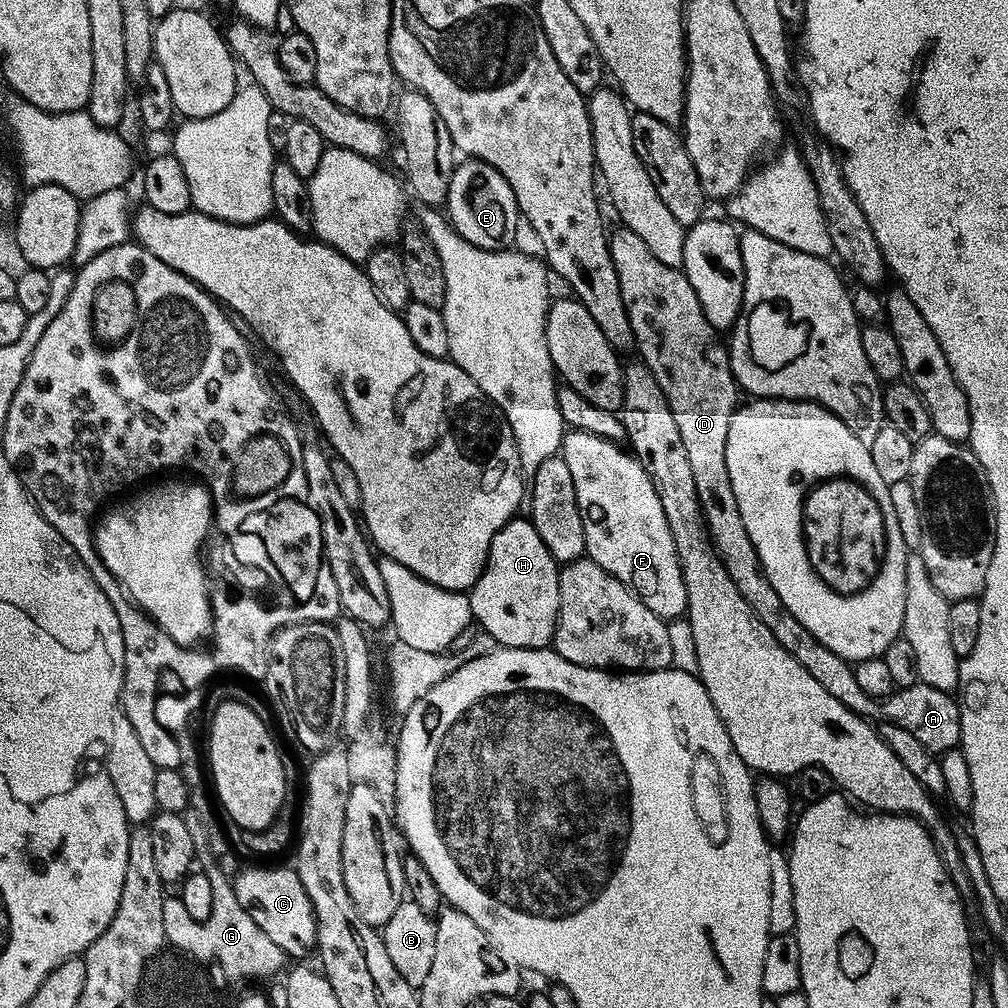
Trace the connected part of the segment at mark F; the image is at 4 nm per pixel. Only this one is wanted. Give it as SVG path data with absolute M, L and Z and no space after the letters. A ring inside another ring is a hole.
M569 431L565 435L562 455L566 466L570 466L574 490L578 490L578 506L586 530L587 559L618 578L618 582L625 584L649 610L658 614L660 620L671 622L687 617L686 582L680 569L674 534L670 534L670 522L666 522L666 510L662 510L662 498L658 498L658 490L654 490L654 482L650 482L650 474L646 474L643 465L636 461L631 451L624 450L621 445L594 434Z

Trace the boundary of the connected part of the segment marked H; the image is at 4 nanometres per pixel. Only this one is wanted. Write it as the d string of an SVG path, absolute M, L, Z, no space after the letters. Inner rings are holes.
M517 518L495 535L480 580L471 589L473 619L505 648L547 649L556 636L560 613L560 565L529 519Z

